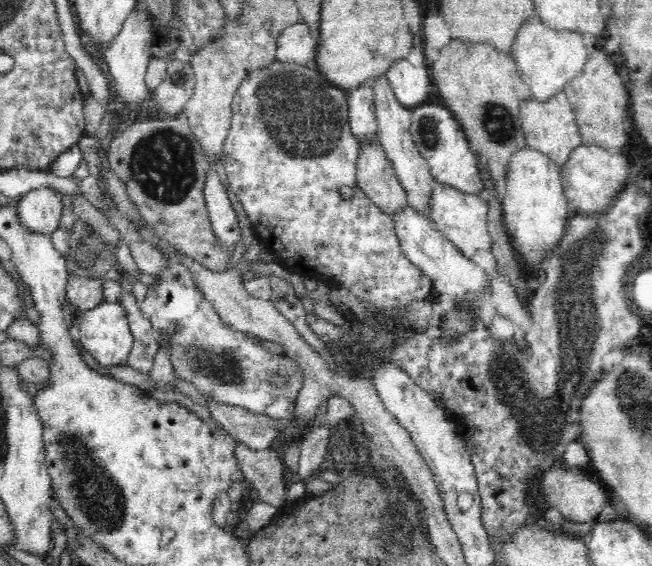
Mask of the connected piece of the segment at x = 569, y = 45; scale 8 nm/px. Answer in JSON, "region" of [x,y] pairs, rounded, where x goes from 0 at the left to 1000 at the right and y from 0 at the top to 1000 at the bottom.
{"region":[[[825,28],[810,35],[794,57],[784,99],[791,106],[801,141],[813,155],[817,173],[830,182],[865,163],[870,147],[893,134],[903,102],[890,58],[847,53]]]}

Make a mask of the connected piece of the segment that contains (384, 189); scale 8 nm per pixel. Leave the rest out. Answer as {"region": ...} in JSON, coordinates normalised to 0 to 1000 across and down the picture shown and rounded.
{"region":[[[578,233],[551,249],[548,327],[600,383],[626,362],[623,334],[607,311]]]}

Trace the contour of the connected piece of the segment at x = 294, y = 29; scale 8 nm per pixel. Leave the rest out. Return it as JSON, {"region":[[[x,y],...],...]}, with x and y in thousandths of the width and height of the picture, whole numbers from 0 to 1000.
{"region":[[[463,34],[431,53],[425,67],[423,106],[469,113],[483,102],[486,67]]]}

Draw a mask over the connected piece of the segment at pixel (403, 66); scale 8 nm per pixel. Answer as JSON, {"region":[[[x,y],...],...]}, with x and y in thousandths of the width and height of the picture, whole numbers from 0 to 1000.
{"region":[[[624,104],[607,108],[590,129],[613,182],[624,189],[647,186],[666,170],[660,120],[633,117]]]}

